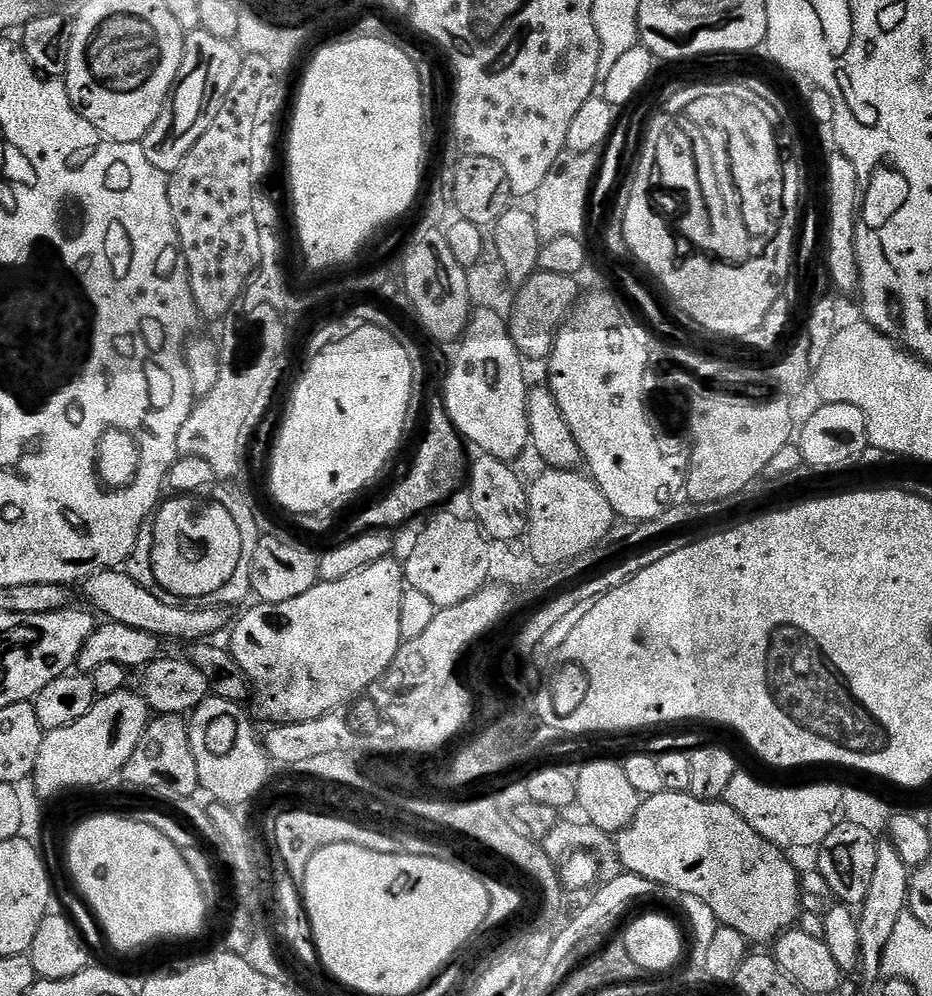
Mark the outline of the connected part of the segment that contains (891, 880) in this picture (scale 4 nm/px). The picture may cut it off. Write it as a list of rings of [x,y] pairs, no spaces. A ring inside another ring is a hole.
[[[884,838],[876,845],[876,861],[874,862],[874,878],[870,878],[870,890],[866,890],[866,898],[858,912],[858,935],[861,942],[860,965],[858,976],[864,980],[881,979],[882,954],[886,950],[886,942],[890,942],[890,934],[894,934],[894,925],[908,906],[908,881],[910,870],[902,858],[898,858],[898,850],[894,850],[892,841]]]

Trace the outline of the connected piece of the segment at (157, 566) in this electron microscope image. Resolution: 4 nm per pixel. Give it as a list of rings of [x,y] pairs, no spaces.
[[[172,498],[176,500],[165,499],[163,503],[159,505],[158,511],[155,513],[154,519],[152,520],[152,525],[154,526],[154,534],[150,538],[150,544],[152,544],[152,558],[150,554],[150,564],[152,560],[152,576],[157,585],[160,585],[170,594],[184,596],[191,602],[199,601],[197,600],[200,596],[201,598],[207,598],[210,594],[214,594],[220,586],[225,586],[226,582],[229,582],[230,578],[234,576],[234,570],[238,567],[238,560],[241,557],[241,535],[238,534],[238,525],[231,518],[229,510],[224,509],[220,504],[215,502],[209,503],[209,508],[195,508],[191,504],[191,499],[188,498]]]

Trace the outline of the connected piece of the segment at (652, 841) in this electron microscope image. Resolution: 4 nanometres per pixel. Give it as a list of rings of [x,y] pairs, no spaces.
[[[659,792],[641,803],[632,825],[619,833],[614,843],[625,873],[652,879],[672,892],[680,892],[681,897],[701,899],[714,910],[723,927],[738,930],[753,945],[775,941],[797,923],[802,911],[800,877],[798,869],[788,861],[789,853],[760,837],[726,803],[699,801],[690,792]]]

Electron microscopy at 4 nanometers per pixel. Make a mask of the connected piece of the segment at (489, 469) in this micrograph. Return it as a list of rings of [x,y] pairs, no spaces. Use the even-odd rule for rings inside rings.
[[[483,454],[477,457],[470,464],[471,515],[491,539],[519,541],[528,531],[528,493],[525,481],[520,481],[520,476],[512,469],[515,467],[511,463]]]

